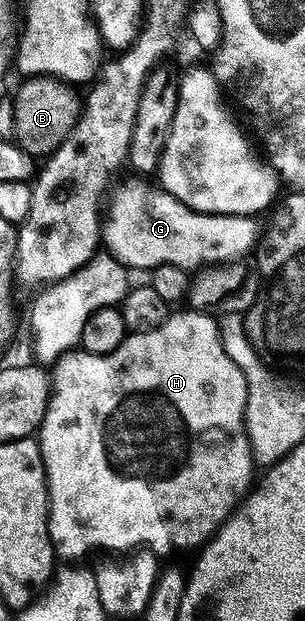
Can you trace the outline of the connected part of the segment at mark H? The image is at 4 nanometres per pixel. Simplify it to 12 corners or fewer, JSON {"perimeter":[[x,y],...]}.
{"perimeter":[[169,313],[50,370],[55,553],[203,547],[254,482],[242,368]]}

